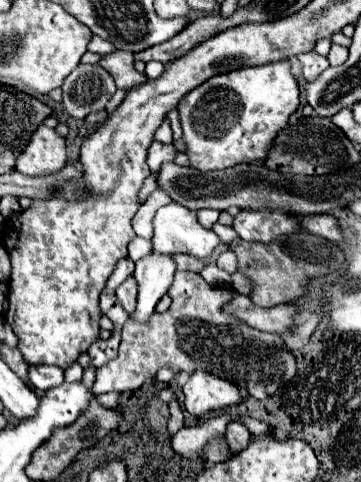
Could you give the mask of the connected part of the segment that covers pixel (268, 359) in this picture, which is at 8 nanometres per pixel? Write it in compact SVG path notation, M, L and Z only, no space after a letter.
M176 272L168 288L168 296L172 298L168 312L156 314L148 324L132 324L132 320L124 324L118 356L98 368L98 378L92 388L94 394L138 390L144 382L152 380L162 366L172 366L174 372L188 374L196 368L204 368L244 388L258 400L268 398L280 384L286 384L294 376L296 360L278 334L234 326L240 322L222 310L232 298L232 292L232 288L216 290L196 272Z

